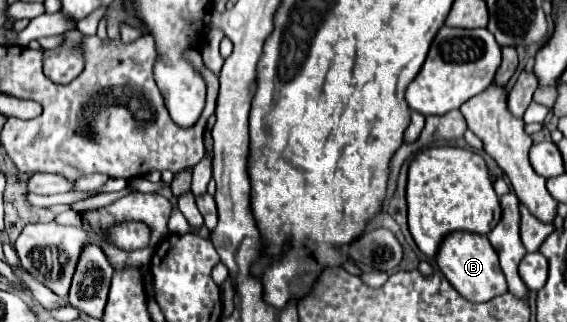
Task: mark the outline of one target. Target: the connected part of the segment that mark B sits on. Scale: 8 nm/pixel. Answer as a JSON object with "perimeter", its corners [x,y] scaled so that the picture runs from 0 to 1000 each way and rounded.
{"perimeter":[[[832,720],[790,727],[769,783],[769,820],[776,845],[790,863],[790,876],[801,888],[801,901],[829,938],[861,938],[896,901],[892,863],[878,820],[878,789],[857,733],[840,733]]]}

